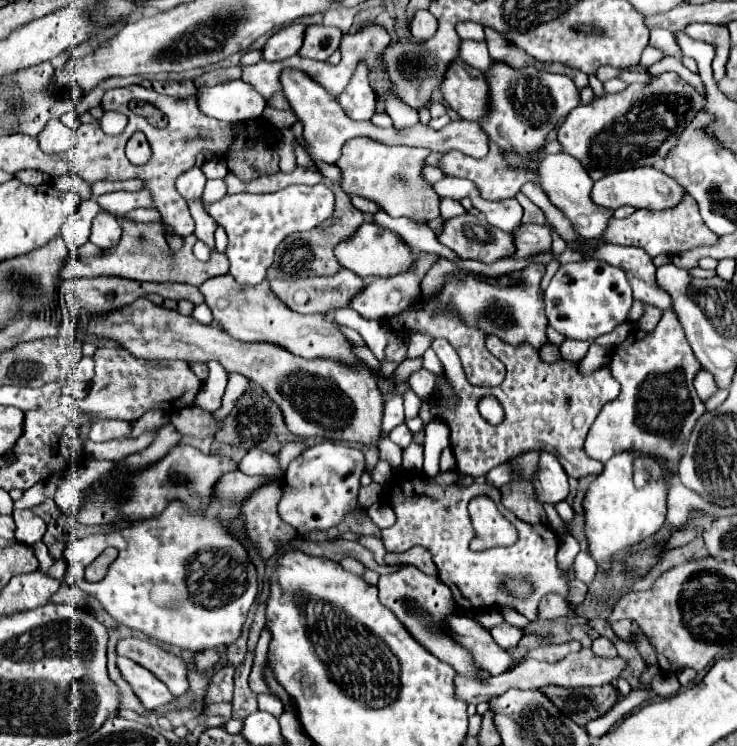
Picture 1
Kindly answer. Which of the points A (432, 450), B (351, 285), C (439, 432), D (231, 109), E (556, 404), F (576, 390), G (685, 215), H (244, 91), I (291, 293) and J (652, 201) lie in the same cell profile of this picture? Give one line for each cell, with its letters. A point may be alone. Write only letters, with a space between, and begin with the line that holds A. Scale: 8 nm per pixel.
A C
B I
D H
E F
G
J

